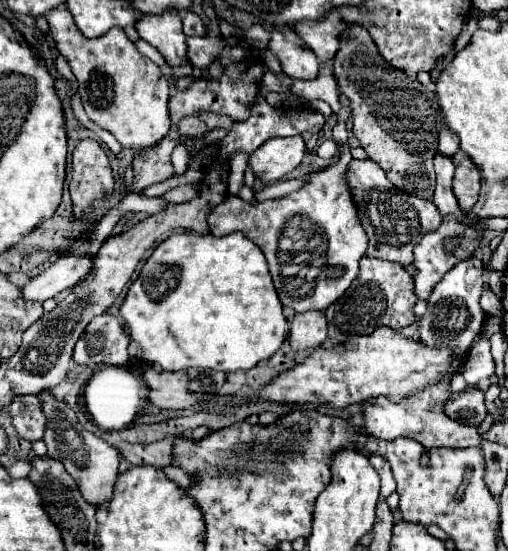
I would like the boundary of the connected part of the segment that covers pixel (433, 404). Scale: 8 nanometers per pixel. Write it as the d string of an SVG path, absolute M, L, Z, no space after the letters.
M445 378L445 382L439 382L437 386L429 386L429 390L423 390L421 394L413 394L413 398L407 398L401 404L393 404L387 398L377 398L375 406L373 404L363 406L365 432L379 440L395 440L399 436L409 436L421 442L425 448L481 446L483 438L475 426L459 424L443 414L441 404L445 404L447 398L449 398L449 378Z

